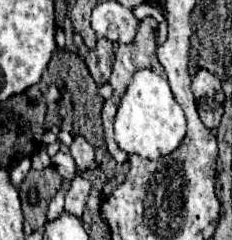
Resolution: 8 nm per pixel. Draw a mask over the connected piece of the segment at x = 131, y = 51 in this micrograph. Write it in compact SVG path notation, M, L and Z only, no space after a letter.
M143 19L143 21L141 21L141 27L139 27L139 33L137 33L137 37L135 37L135 41L129 43L129 45L119 45L119 49L117 49L117 53L115 53L113 73L111 73L111 79L109 79L109 85L113 87L113 95L111 95L111 97L105 101L105 105L103 105L103 127L105 127L105 145L107 145L111 157L113 157L117 163L125 163L129 155L127 155L125 151L121 151L121 149L117 147L115 139L113 139L113 119L115 119L115 113L117 113L117 105L119 105L121 97L125 95L125 89L127 89L127 85L129 85L133 73L135 73L137 69L147 67L147 69L153 69L153 71L159 73L159 75L165 75L163 67L161 67L161 63L157 61L157 55L155 55L155 49L157 49L155 31L157 31L157 21L155 21L155 19Z

